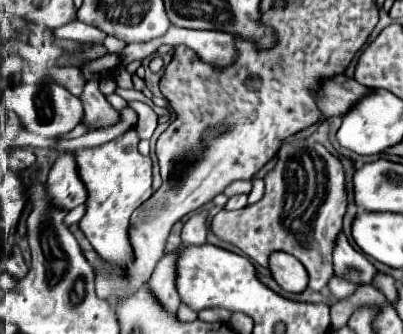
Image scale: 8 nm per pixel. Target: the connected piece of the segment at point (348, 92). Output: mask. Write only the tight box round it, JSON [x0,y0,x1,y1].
[318,74,374,116]

